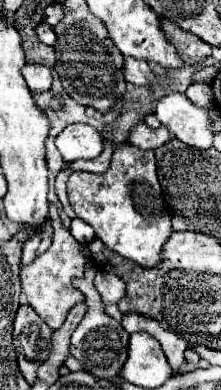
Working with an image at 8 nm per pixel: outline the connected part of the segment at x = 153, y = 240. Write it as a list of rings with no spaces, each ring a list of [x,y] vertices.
[[[122,143],[116,147],[106,173],[96,175],[88,171],[74,171],[68,177],[68,201],[74,213],[94,227],[96,237],[102,239],[108,249],[142,267],[154,267],[162,261],[162,245],[172,233],[172,225],[162,199],[152,149],[142,151]]]

